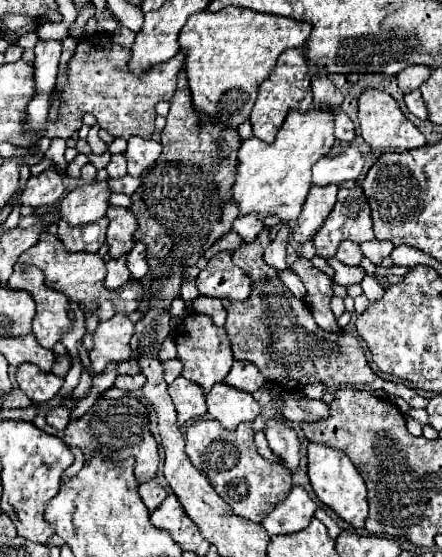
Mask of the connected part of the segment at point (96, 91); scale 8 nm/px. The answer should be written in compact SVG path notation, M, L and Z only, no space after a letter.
M94 33L86 35L78 41L74 57L68 61L66 75L68 83L62 89L52 91L52 103L60 99L58 119L46 121L46 137L68 139L72 137L80 125L82 115L92 113L98 119L98 125L106 129L112 137L130 139L134 135L152 139L154 135L154 105L158 101L170 101L176 91L176 75L184 65L184 53L180 51L168 63L160 63L150 67L146 75L138 77L128 69L130 49L120 47L112 41L110 33Z

